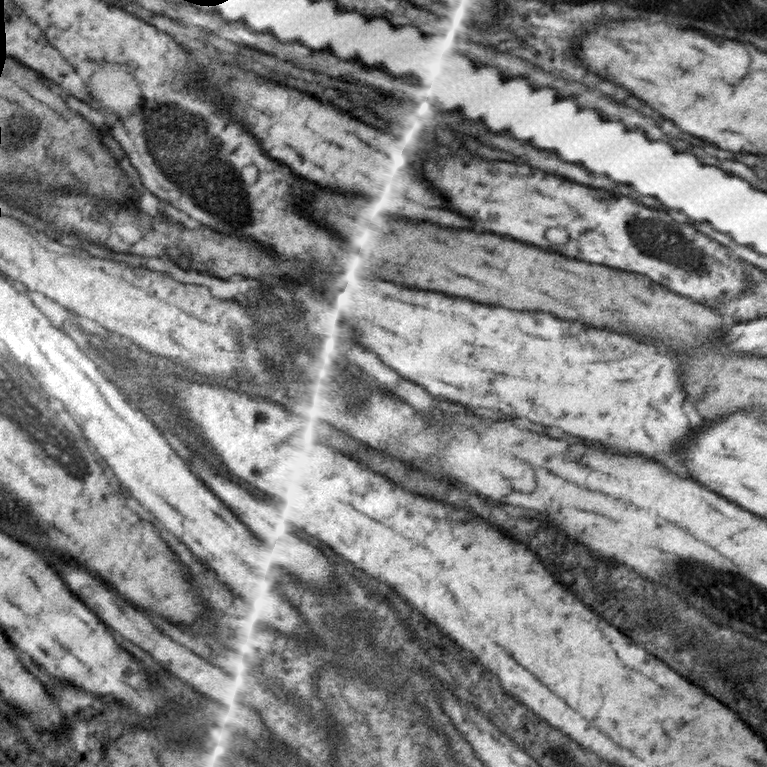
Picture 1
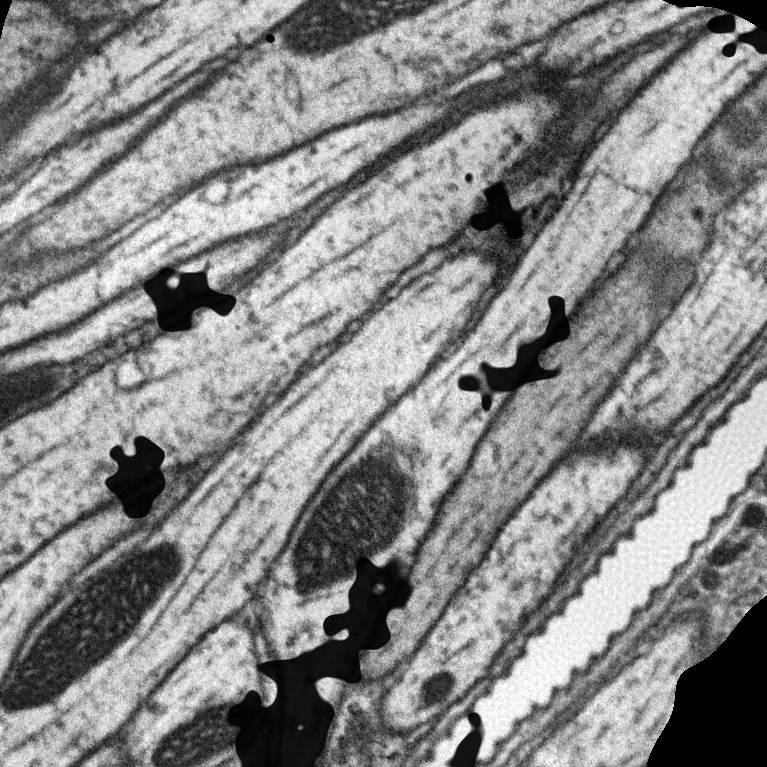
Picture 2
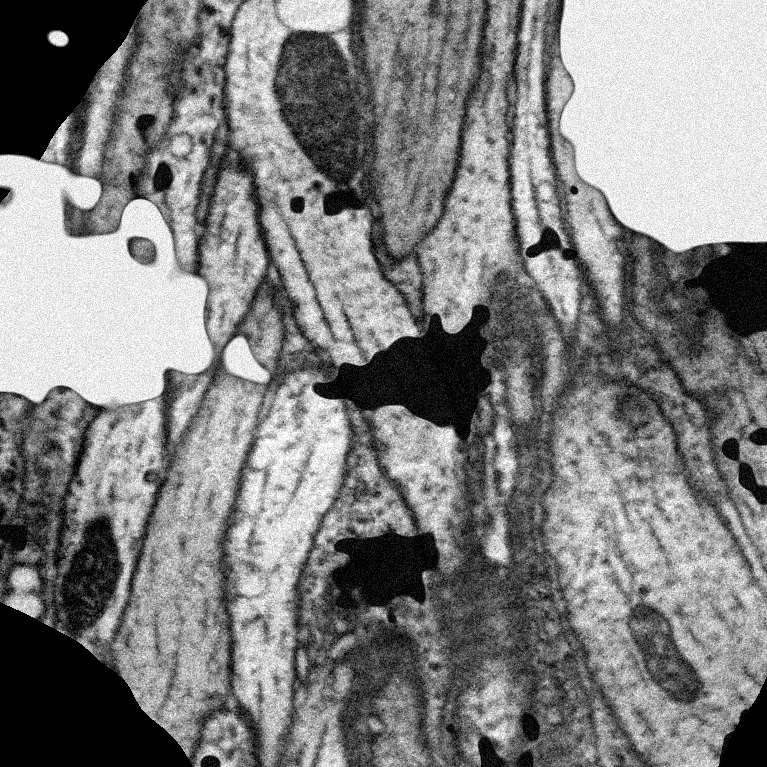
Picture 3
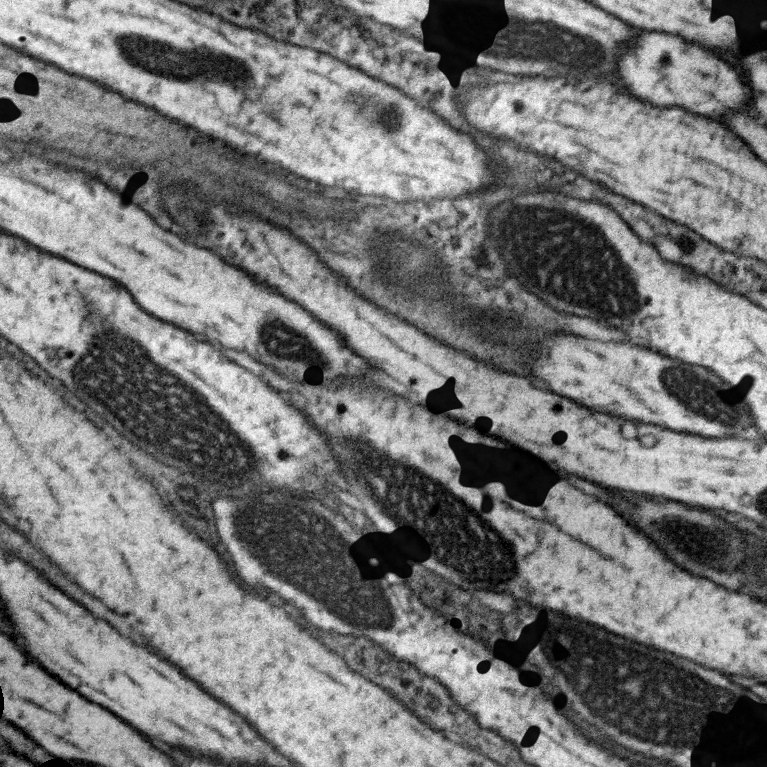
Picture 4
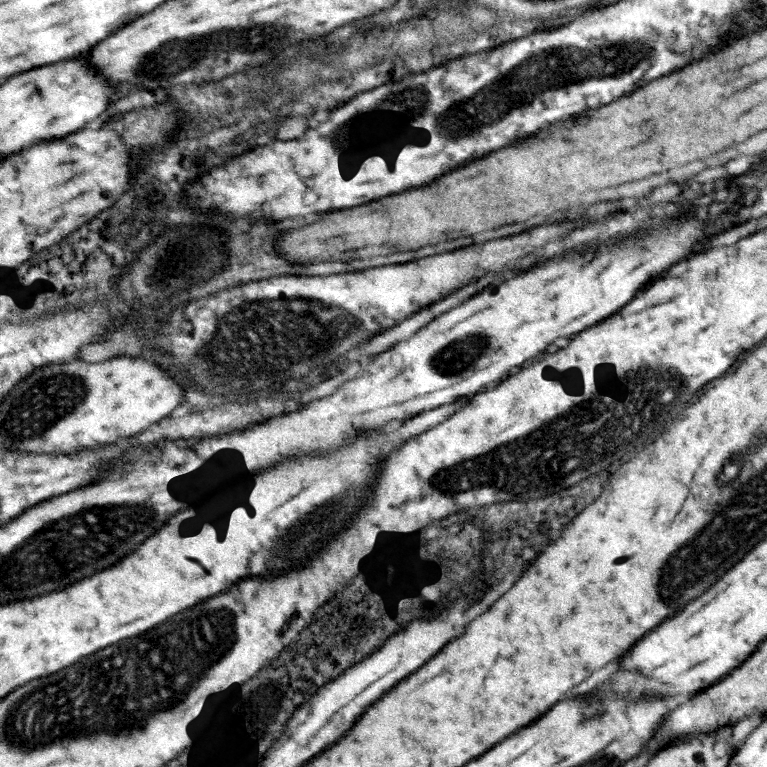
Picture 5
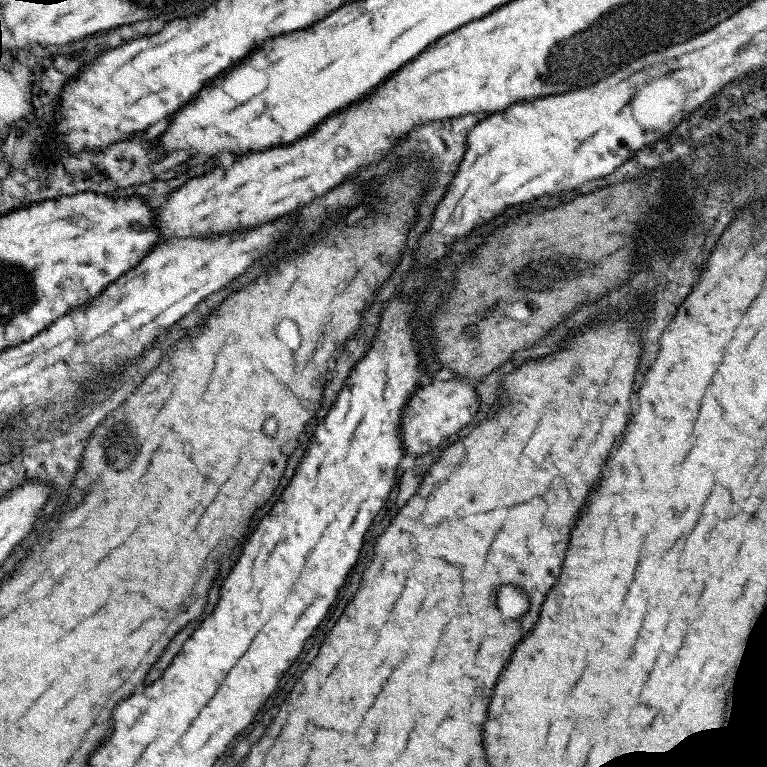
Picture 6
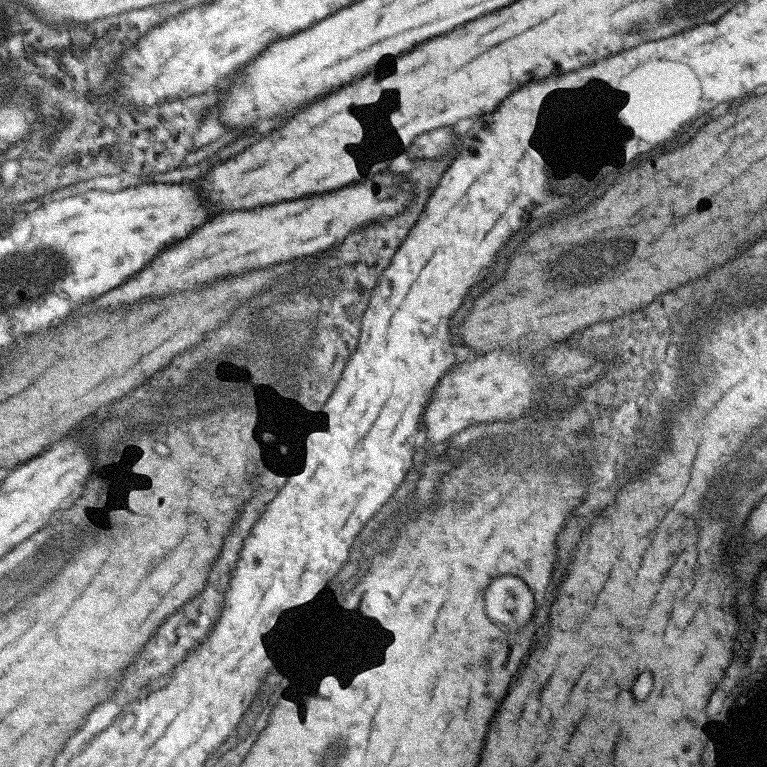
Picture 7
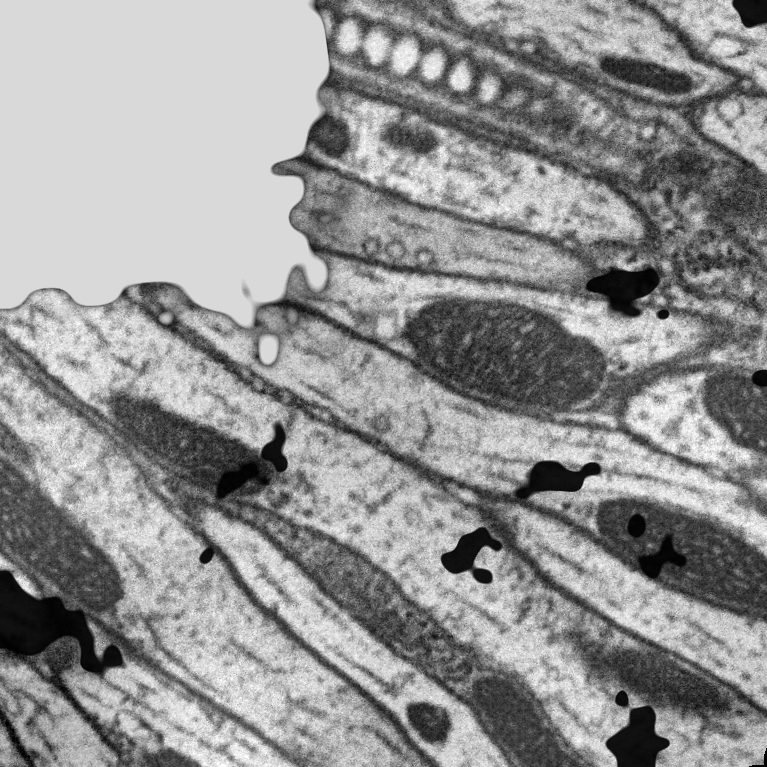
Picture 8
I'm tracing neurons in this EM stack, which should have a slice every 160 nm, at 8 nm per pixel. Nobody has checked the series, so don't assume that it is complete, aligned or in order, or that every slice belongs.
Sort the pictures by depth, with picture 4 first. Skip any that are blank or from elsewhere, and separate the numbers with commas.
4, 5, 8, 2, 1, 3, 7, 6

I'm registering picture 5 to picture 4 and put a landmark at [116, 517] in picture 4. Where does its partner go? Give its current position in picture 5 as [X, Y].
[650, 517]

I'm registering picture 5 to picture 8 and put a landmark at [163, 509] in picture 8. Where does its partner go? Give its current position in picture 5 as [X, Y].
[603, 509]

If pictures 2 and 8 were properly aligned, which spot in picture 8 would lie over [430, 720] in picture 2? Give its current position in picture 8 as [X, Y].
[681, 221]

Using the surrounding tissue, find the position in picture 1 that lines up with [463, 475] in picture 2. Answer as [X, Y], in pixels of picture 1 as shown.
[438, 282]

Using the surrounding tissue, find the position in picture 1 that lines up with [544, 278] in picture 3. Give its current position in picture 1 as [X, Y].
[205, 445]

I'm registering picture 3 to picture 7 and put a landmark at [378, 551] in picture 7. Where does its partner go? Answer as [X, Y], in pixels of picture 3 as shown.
[516, 487]

